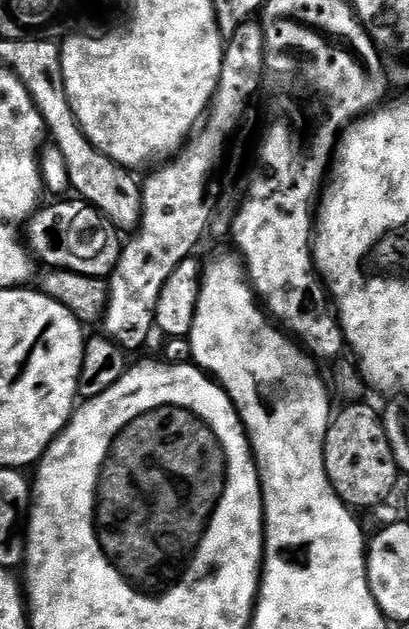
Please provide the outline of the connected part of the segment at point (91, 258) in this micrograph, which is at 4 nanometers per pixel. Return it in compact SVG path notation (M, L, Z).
M75 201L56 202L53 206L46 207L45 205L37 209L26 226L28 229L27 245L37 259L40 257L45 262L43 264L45 267L107 279L120 259L122 238L119 236L121 235L117 227L113 226L89 202Z

